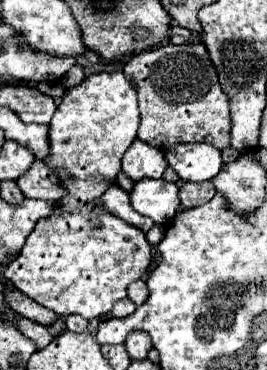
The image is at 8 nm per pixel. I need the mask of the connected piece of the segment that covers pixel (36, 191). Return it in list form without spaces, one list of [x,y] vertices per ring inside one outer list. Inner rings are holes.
[[[35,160],[25,176],[17,180],[17,186],[25,194],[25,198],[39,198],[55,202],[65,196],[65,190],[59,186],[59,180],[51,174],[51,170],[43,164],[43,160]]]

